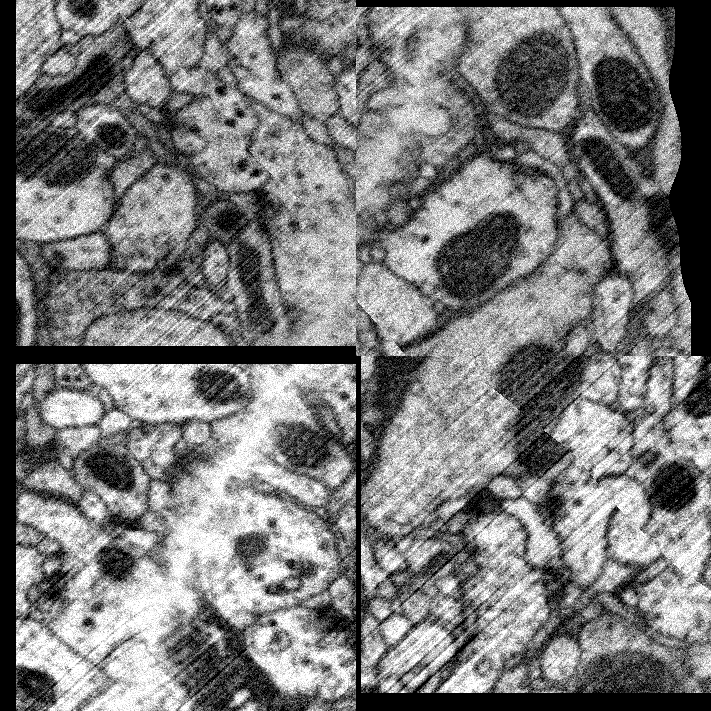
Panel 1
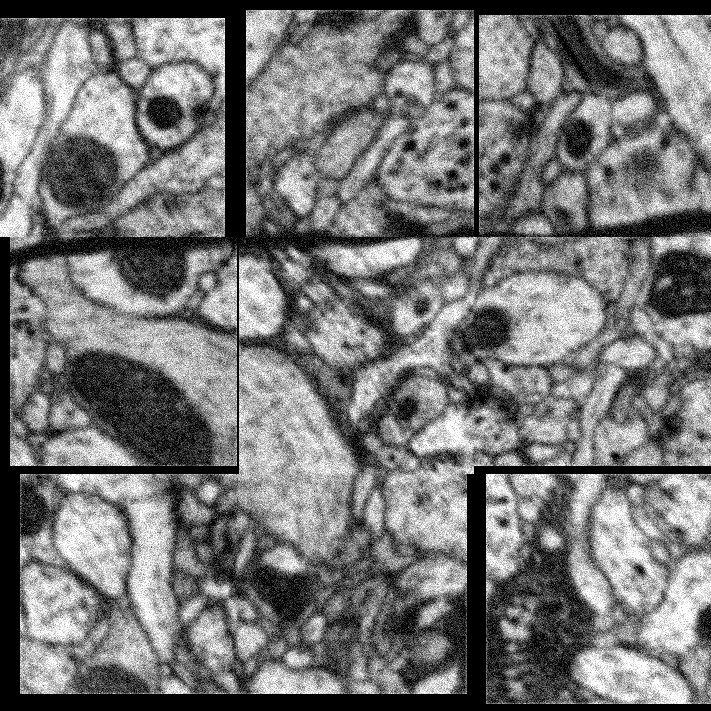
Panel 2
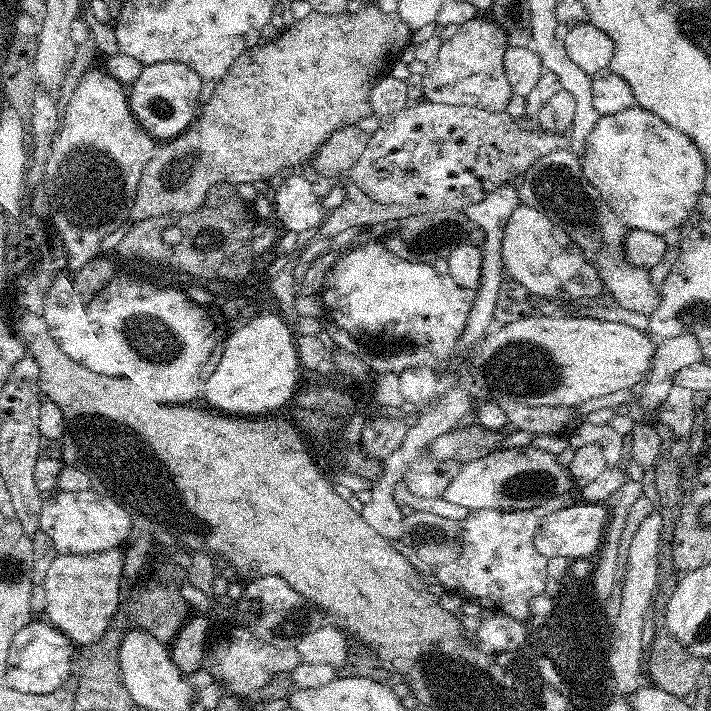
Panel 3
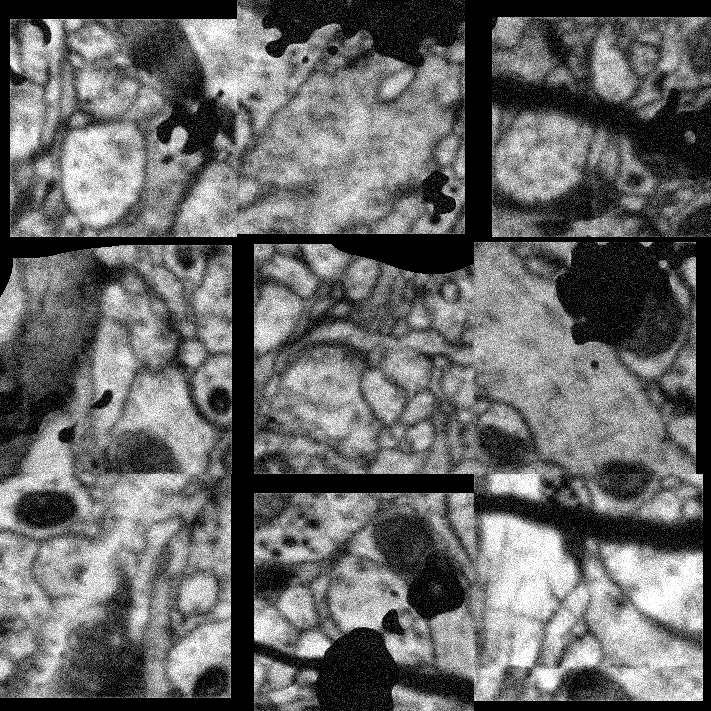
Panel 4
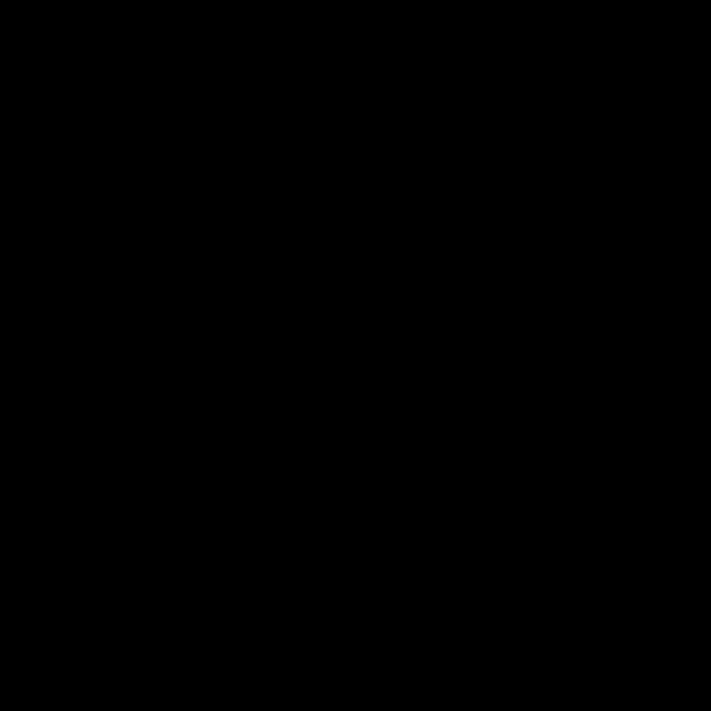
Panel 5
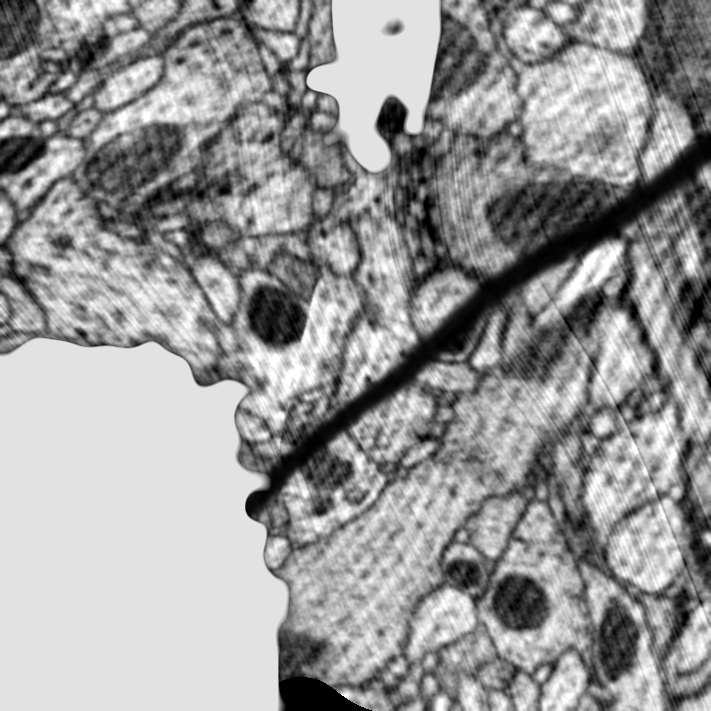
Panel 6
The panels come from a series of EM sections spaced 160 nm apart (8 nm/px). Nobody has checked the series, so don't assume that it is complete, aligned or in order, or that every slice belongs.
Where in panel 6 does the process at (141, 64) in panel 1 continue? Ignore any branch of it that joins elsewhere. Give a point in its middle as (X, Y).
(134, 82)

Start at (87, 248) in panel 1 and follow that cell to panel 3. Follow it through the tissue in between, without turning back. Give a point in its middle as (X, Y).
(642, 250)

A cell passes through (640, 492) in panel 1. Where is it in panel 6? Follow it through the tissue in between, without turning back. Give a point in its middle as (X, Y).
(645, 549)

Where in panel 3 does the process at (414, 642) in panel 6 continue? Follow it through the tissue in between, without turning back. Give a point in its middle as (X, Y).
(322, 645)

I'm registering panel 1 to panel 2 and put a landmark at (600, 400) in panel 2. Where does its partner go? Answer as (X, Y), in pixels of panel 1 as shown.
(69, 462)

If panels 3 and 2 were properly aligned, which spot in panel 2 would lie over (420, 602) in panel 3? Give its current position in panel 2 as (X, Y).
(380, 540)

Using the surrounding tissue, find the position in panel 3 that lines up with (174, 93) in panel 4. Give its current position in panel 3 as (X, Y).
(148, 511)

